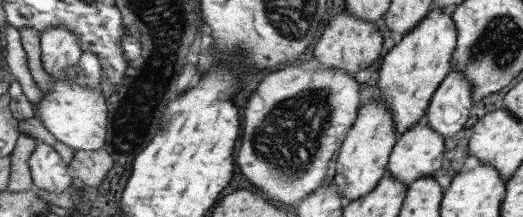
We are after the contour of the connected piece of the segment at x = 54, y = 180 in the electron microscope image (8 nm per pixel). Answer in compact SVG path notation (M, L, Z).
M31 137L35 142L35 149L27 159L30 178L33 186L38 190L57 194L71 185L71 176L65 168L65 163L56 154L50 145L42 144Z

